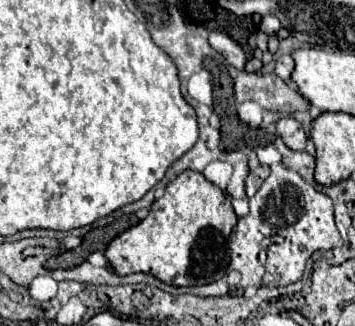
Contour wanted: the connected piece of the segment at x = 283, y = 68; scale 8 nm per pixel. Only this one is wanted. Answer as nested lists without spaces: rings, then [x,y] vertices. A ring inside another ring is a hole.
[[[278,56],[276,58],[276,68],[274,68],[274,72],[282,78],[282,80],[290,80],[290,74],[292,74],[292,68],[294,68],[294,64],[292,64],[292,56]]]

